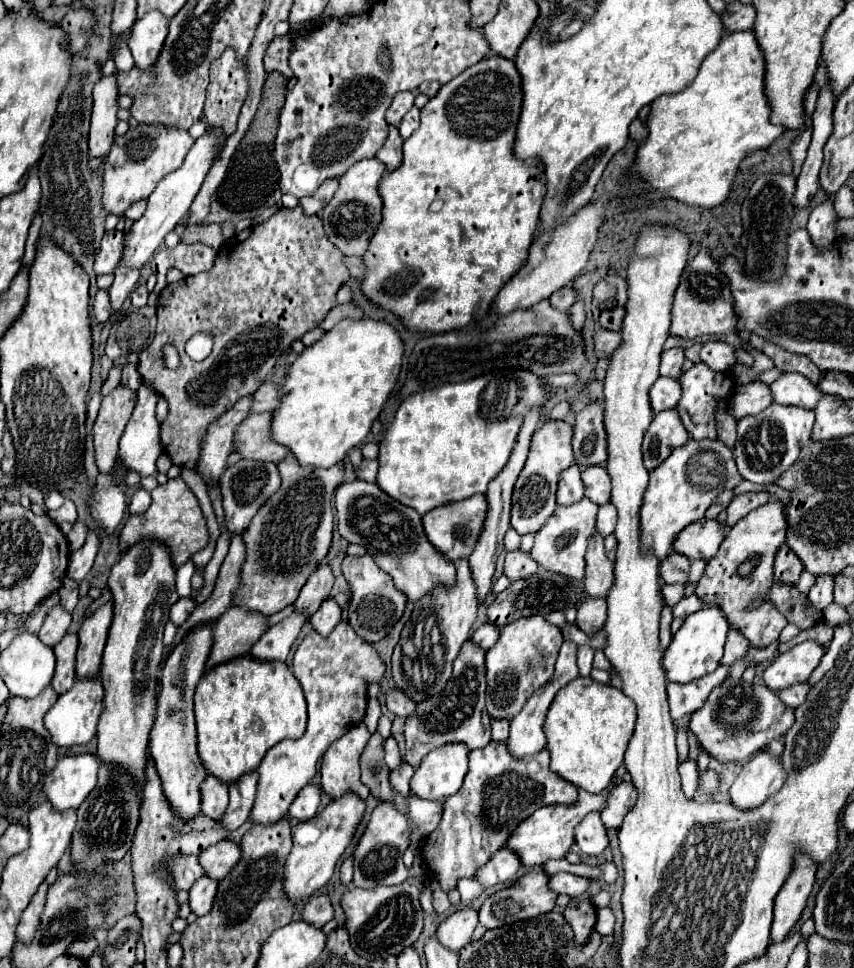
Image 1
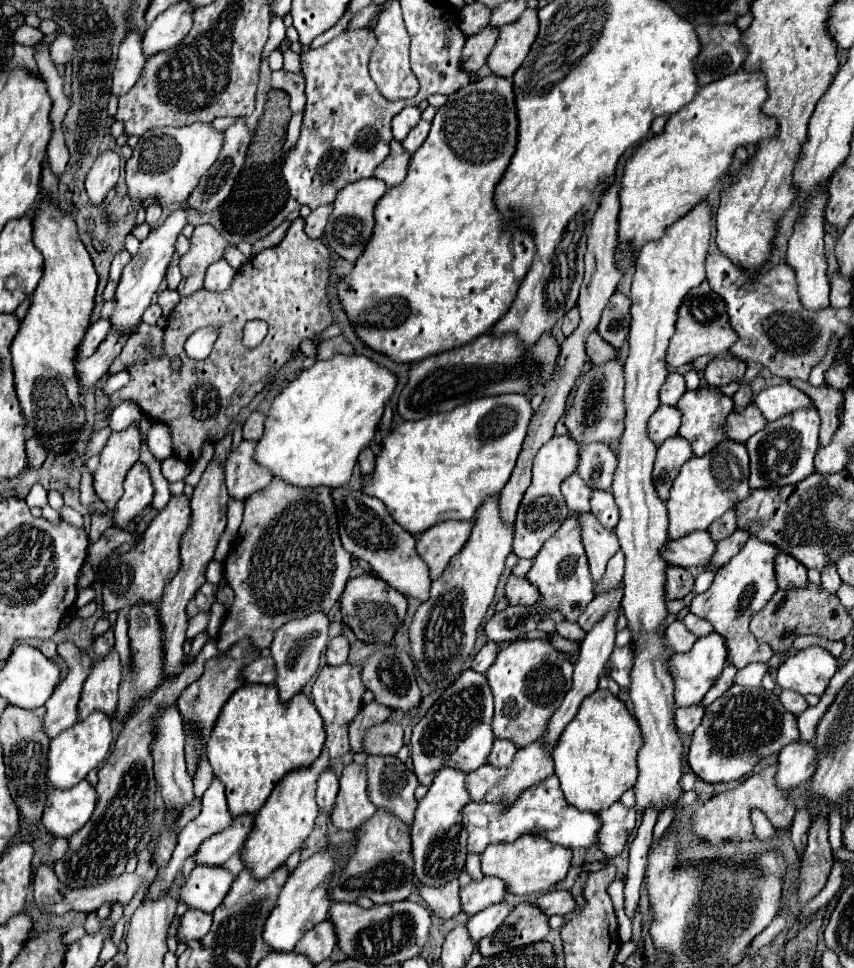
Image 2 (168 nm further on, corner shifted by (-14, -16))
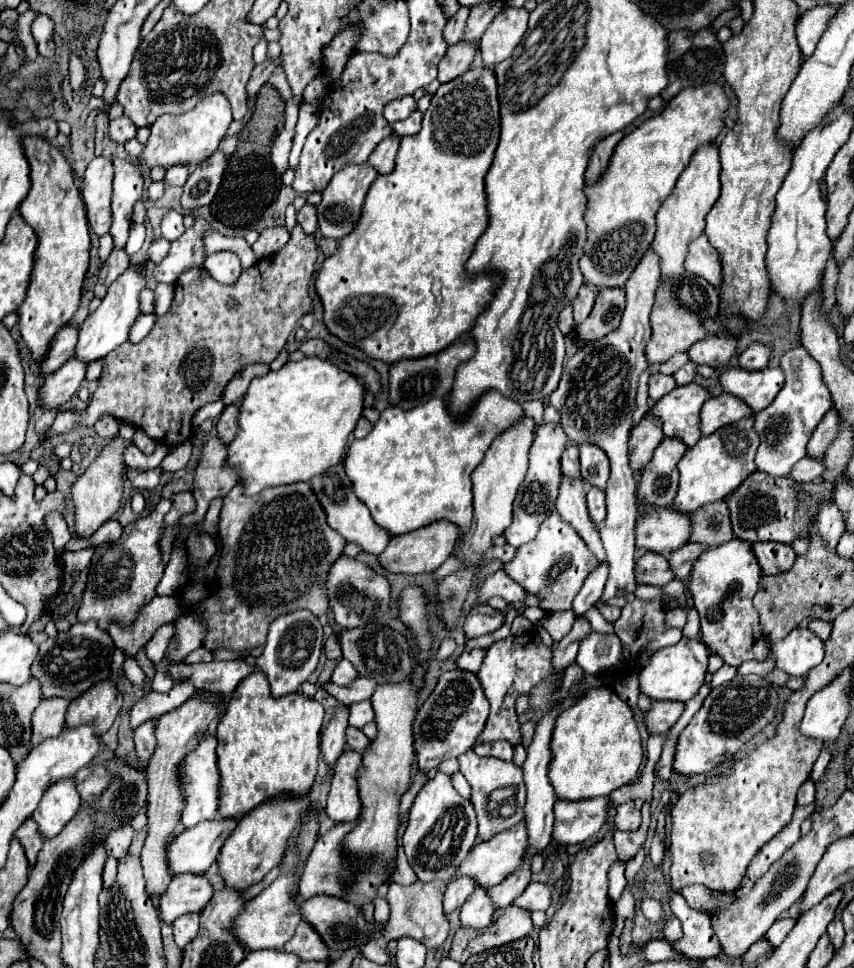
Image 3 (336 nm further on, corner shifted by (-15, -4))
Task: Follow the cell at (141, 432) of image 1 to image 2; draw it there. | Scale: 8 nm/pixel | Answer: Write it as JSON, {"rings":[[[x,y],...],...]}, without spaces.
{"rings":[[[137,462],[125,478],[125,494],[121,496],[115,510],[115,526],[123,528],[131,518],[135,518],[145,506],[153,500],[153,484],[149,476],[149,468],[143,462]]]}

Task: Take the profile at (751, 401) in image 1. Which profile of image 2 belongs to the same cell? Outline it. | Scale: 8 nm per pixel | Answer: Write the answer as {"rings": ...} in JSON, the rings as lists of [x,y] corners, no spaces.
{"rings":[[[749,404],[741,412],[731,412],[725,420],[725,436],[731,440],[747,442],[755,432],[767,426],[767,420],[759,414],[759,408],[755,404]]]}

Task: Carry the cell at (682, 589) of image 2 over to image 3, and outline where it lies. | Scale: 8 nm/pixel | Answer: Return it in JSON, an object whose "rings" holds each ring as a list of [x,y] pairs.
{"rings":[[[646,552],[636,560],[636,580],[638,584],[652,584],[652,586],[666,586],[676,578],[670,562],[662,554]]]}

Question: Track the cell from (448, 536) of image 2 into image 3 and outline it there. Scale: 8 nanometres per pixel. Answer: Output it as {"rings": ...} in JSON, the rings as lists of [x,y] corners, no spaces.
{"rings":[[[436,520],[428,526],[422,526],[418,530],[392,538],[386,552],[382,552],[378,556],[378,560],[386,570],[390,570],[394,574],[398,574],[398,572],[402,572],[402,574],[434,572],[454,552],[456,540],[458,540],[458,526],[450,524],[448,520]]]}

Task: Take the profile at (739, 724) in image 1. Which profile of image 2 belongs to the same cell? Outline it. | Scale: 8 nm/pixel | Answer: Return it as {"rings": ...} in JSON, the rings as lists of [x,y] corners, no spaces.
{"rings":[[[731,686],[707,708],[699,728],[695,728],[687,750],[687,762],[703,782],[719,784],[739,780],[749,774],[761,758],[777,754],[783,746],[795,740],[799,740],[797,718],[783,708],[773,692],[763,688]]]}

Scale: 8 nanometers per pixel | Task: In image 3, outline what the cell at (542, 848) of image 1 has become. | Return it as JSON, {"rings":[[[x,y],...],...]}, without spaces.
{"rings":[[[516,824],[512,826],[510,830],[506,832],[500,832],[496,834],[492,840],[486,840],[486,842],[480,842],[478,846],[472,848],[470,856],[464,860],[464,864],[460,864],[460,868],[456,870],[456,878],[458,876],[472,876],[480,886],[484,888],[490,888],[490,886],[496,886],[500,884],[504,878],[508,878],[510,874],[514,874],[518,868],[524,866],[524,862],[530,860],[530,870],[532,874],[540,872],[542,866],[544,866],[544,854],[542,852],[536,852],[536,856],[528,858],[528,830],[526,830],[526,824]]]}

